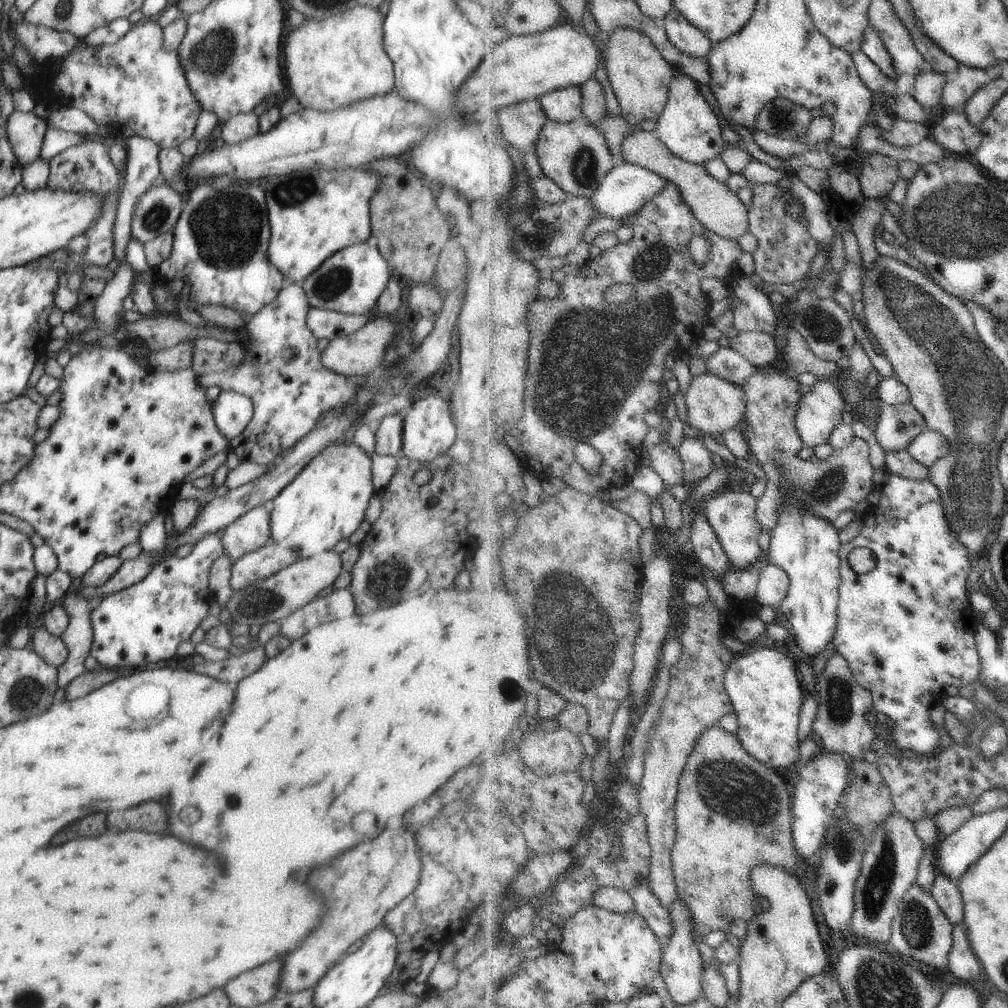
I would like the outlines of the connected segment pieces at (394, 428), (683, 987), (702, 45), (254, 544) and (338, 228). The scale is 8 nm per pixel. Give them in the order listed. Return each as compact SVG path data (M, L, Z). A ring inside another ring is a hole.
M400 414L385 416L376 427L375 452L398 457L402 452L404 418Z
M679 898L679 900L670 908L672 920L676 924L676 934L669 940L665 941L664 962L661 968L664 981L667 983L667 990L677 1005L688 1005L705 996L703 985L704 960L700 954L700 948L696 946L694 940L694 925L698 925L696 916L692 908Z
M676 7L662 22L667 27L671 43L680 48L683 54L690 54L693 58L709 58L715 50L716 45L711 37L706 36Z
M271 503L256 506L243 514L225 528L220 537L224 546L224 555L230 557L231 564L244 554L260 550L270 539Z
M370 167L346 168L346 170L308 170L308 176L286 174L278 178L270 178L266 186L268 214L270 218L270 237L268 260L286 278L301 284L316 270L320 264L332 254L352 246L366 243L371 235L370 200L380 188L382 180L378 173Z

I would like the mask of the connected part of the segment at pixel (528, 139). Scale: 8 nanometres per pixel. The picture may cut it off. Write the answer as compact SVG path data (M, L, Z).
M538 99L504 108L497 123L508 146L515 152L523 153L536 147L549 120L548 113Z

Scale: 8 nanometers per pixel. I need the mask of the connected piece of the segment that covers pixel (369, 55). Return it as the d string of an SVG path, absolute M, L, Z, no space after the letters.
M358 5L322 20L306 17L305 22L299 27L287 28L282 44L282 65L284 74L288 77L287 88L292 90L293 96L303 108L328 112L348 106L352 102L388 94L395 88L394 66L384 50L384 20L386 16L377 8Z

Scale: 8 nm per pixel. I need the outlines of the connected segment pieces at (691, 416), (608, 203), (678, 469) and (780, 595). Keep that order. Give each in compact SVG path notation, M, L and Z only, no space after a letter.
M710 372L694 379L686 397L689 424L716 440L728 434L729 430L738 428L738 424L745 420L748 414L749 400L746 389Z
M622 162L615 167L615 170L608 176L604 186L600 188L600 192L594 196L593 200L596 202L596 208L598 208L598 218L628 218L636 212L640 212L642 208L653 201L656 196L662 194L666 190L666 186L670 184L670 180L650 168L646 168L642 165Z
M668 439L660 442L651 450L652 466L660 474L665 485L676 486L684 484L686 476L685 464L680 452L680 446L673 445Z
M768 564L761 572L758 589L755 596L758 603L764 606L772 606L780 610L784 600L790 594L792 584L791 576L785 568L775 564Z

